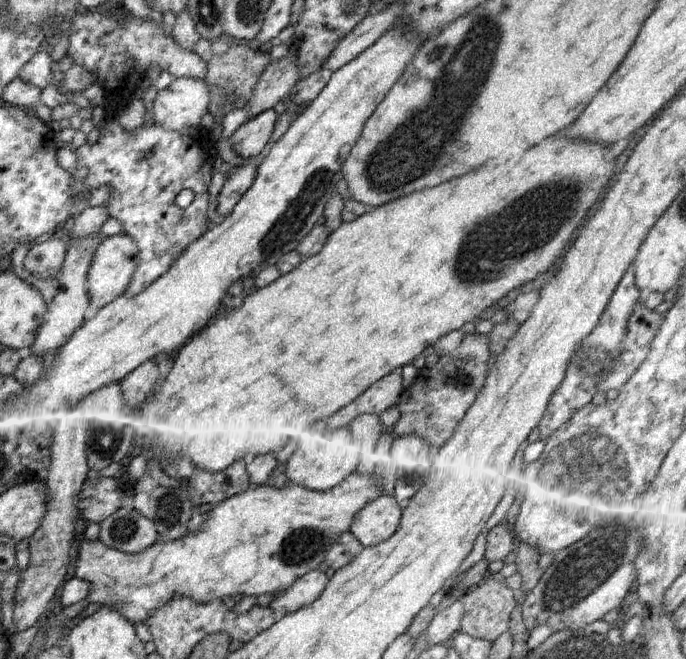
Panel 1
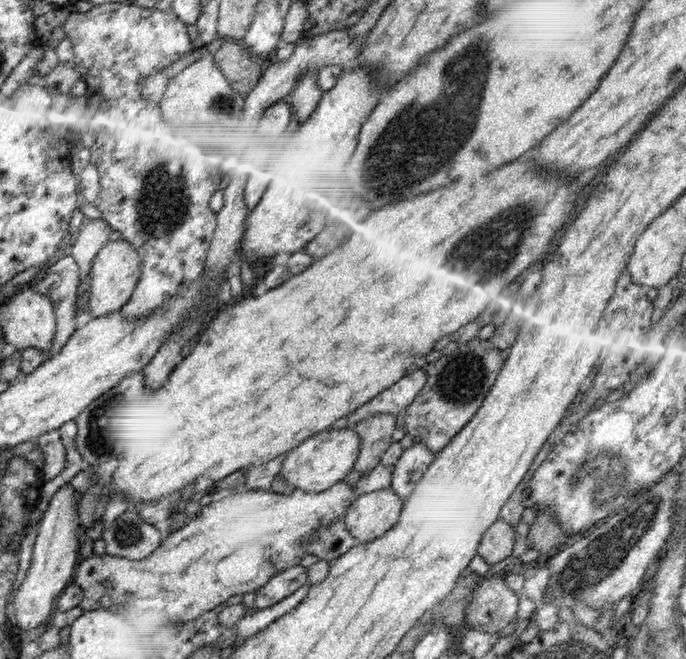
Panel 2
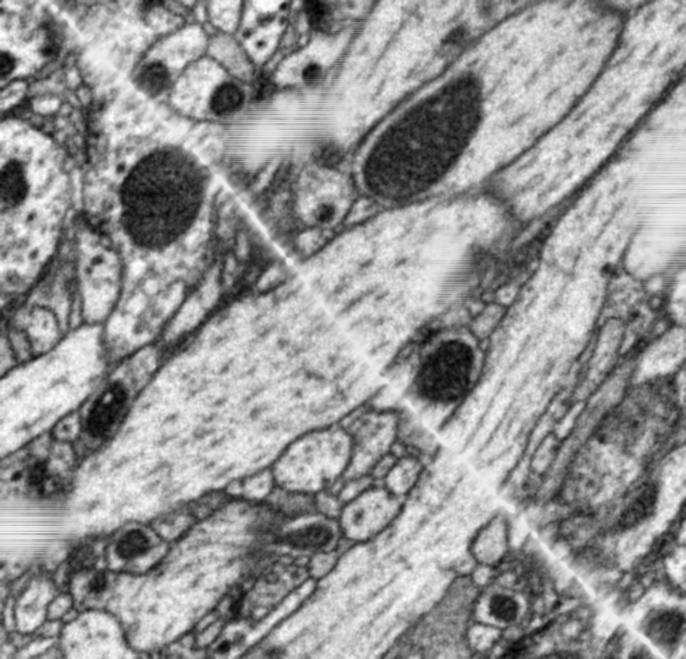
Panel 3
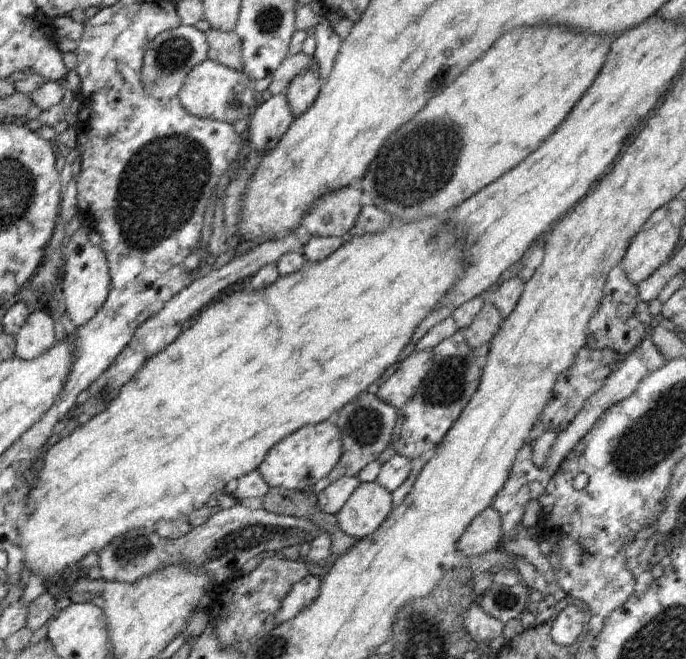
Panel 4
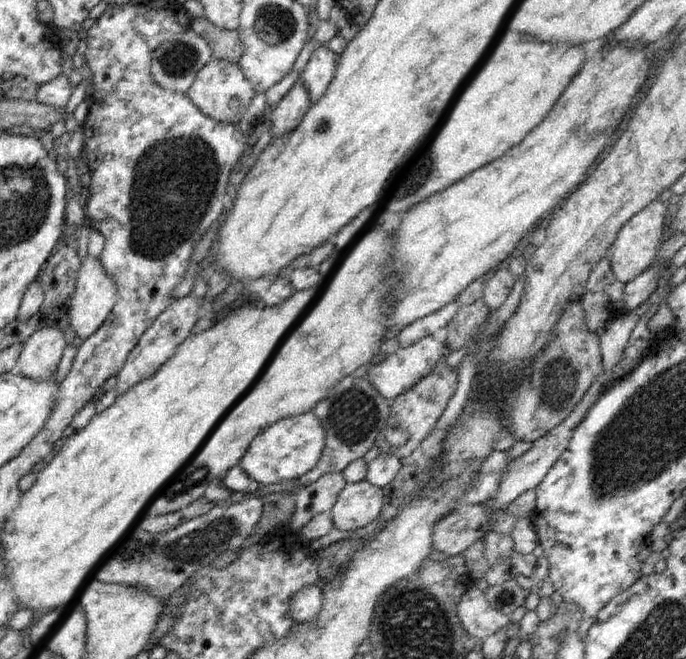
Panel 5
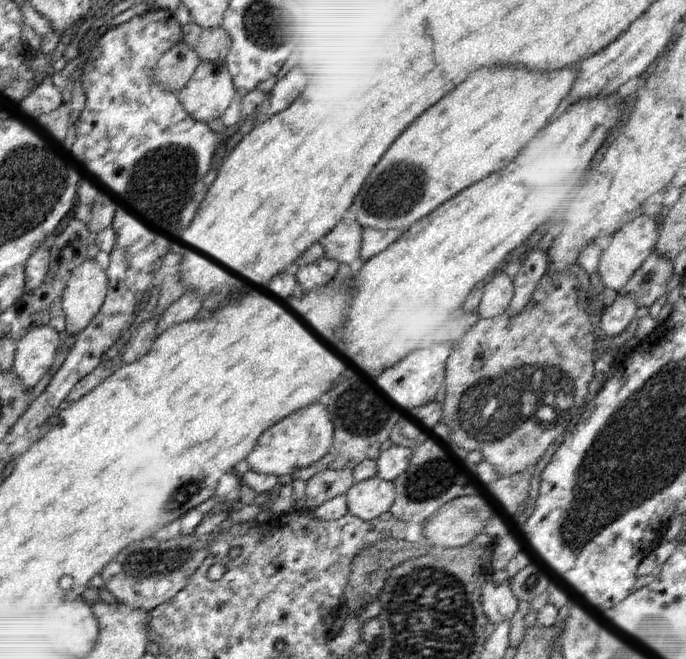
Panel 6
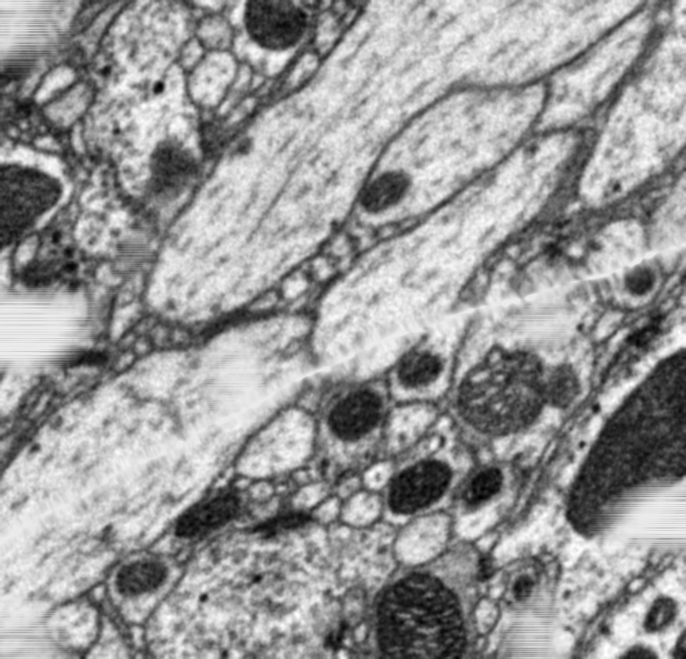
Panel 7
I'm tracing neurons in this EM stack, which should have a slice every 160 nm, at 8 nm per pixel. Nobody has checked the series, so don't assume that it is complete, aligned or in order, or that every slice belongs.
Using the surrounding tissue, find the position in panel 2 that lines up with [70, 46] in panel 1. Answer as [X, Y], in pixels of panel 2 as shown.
[70, 44]

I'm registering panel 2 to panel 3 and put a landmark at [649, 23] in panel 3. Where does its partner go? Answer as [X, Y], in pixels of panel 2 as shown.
[646, 24]

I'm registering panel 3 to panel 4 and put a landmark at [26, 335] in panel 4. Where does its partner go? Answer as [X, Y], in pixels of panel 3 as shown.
[30, 339]

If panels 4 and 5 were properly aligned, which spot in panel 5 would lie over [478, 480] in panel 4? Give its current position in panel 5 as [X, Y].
[472, 475]

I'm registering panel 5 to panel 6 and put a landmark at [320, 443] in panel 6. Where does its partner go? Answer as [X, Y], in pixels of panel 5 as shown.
[303, 448]

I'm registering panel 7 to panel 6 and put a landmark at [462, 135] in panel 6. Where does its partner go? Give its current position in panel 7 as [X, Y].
[462, 132]

